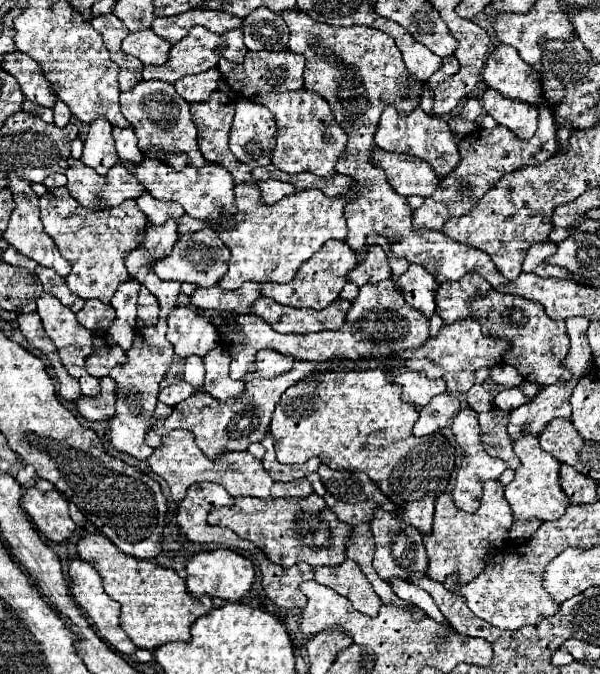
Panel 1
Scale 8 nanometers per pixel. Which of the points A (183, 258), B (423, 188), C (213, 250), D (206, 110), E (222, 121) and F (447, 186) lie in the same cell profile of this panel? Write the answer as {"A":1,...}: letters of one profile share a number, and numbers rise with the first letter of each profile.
{"A":1,"B":2,"C":1,"D":3,"E":3,"F":4}

